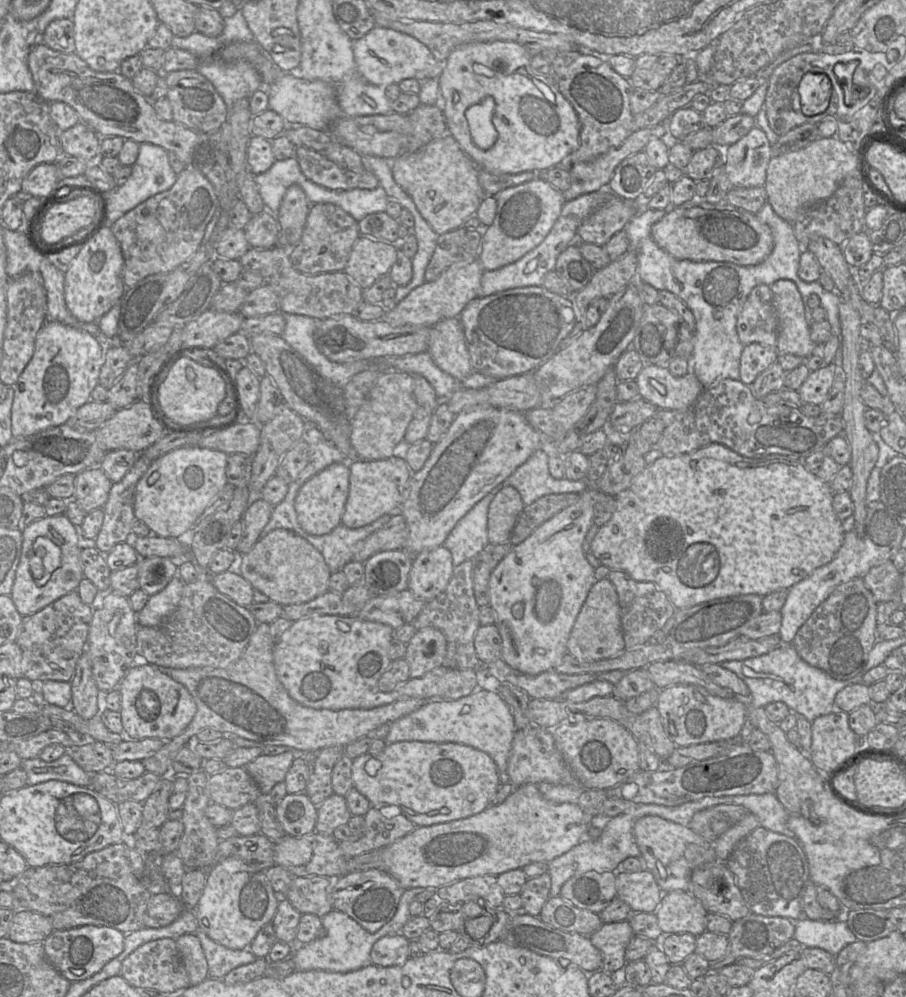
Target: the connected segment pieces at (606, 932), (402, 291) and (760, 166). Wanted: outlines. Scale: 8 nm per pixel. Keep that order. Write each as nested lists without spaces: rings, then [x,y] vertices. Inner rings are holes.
[[[628,920],[604,923],[589,938],[602,953],[603,963],[600,970],[620,975],[626,965],[625,951],[634,936]]]
[[[411,211],[414,217],[414,234],[418,242],[418,249],[412,258],[413,275],[410,282],[398,286],[394,304],[400,303],[414,288],[422,285],[425,280],[425,271],[435,251],[439,235],[431,228],[420,212]]]
[[[754,126],[745,136],[727,147],[724,169],[732,188],[763,186],[770,159],[771,144],[765,132]]]

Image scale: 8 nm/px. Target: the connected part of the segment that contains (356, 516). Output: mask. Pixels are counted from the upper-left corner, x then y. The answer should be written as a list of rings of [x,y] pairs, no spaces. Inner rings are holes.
[[[402,447],[398,454],[382,460],[363,460],[355,458],[348,462],[350,470],[349,495],[341,519],[342,524],[349,528],[359,528],[374,522],[385,514],[399,512],[399,508],[406,498],[408,484],[413,474],[402,456],[404,449],[405,447]]]

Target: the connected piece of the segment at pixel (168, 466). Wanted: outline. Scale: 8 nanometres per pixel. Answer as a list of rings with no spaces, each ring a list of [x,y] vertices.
[[[193,445],[176,448],[153,460],[136,485],[133,505],[135,518],[145,523],[160,537],[177,538],[186,533],[228,483],[226,477],[228,456],[223,451]]]

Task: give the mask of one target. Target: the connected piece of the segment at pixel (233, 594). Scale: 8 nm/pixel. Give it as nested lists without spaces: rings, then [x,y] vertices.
[[[229,569],[216,575],[211,575],[211,582],[219,592],[235,603],[248,607],[254,602],[254,588],[237,569]]]

